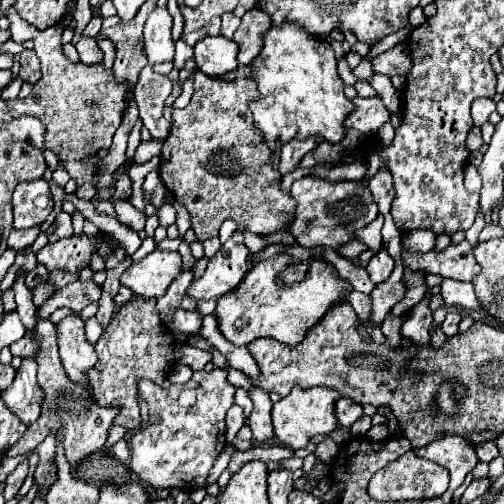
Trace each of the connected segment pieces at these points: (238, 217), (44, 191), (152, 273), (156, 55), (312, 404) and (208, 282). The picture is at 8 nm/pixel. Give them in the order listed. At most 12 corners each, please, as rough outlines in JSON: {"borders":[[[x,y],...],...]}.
{"borders":[[[197,72],[159,174],[199,242],[285,230],[295,202],[251,78]],[[45,180],[13,192],[15,230],[47,220],[53,194]],[[153,250],[120,282],[139,298],[161,298],[181,272],[177,252]],[[155,8],[145,22],[149,64],[173,62],[173,18]],[[295,386],[273,404],[275,436],[291,450],[337,428],[329,388]],[[235,232],[187,294],[211,300],[245,276],[249,250]]]}

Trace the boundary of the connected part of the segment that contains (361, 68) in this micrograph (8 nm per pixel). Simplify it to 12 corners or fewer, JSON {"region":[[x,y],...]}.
{"region":[[362,61],[353,73],[357,79],[369,81],[373,76],[370,61]]}

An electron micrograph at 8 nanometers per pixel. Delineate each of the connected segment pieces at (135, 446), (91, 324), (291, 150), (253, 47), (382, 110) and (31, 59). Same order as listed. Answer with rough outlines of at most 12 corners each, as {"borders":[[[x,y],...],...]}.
{"borders":[[[227,372],[139,382],[129,442],[153,488],[195,490],[225,448]],[[97,318],[85,322],[87,340],[91,344],[99,340],[103,326]],[[293,140],[281,150],[279,172],[293,172],[315,140]],[[249,10],[239,28],[237,62],[249,64],[261,52],[261,34],[271,28],[263,10]],[[357,96],[347,128],[373,134],[389,122],[389,110],[379,96]],[[23,50],[19,76],[39,82],[41,68],[33,50]]]}

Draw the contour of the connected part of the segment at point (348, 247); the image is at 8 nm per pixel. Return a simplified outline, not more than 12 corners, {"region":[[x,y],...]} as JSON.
{"region":[[359,240],[345,244],[339,254],[345,258],[357,258],[369,250],[367,244]]}

